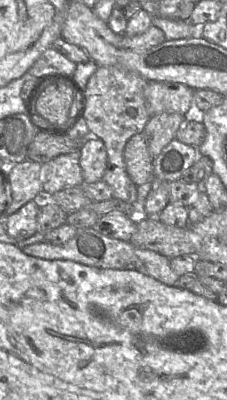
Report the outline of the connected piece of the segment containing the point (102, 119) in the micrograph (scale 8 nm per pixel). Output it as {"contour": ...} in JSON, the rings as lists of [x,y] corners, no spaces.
{"contour":[[[98,66],[84,89],[86,108],[84,117],[91,136],[101,139],[107,151],[107,167],[103,178],[113,192],[112,198],[128,203],[137,202],[137,186],[129,177],[124,161],[124,148],[135,134],[142,133],[150,118],[144,99],[146,79],[140,75],[114,66]]]}

